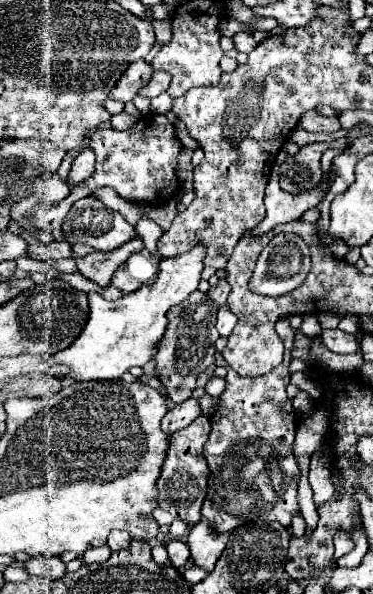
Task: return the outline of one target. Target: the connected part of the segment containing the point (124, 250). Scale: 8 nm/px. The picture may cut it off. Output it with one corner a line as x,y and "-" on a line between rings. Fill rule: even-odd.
135,236
129,242
125,242
121,248
111,250
111,252
93,252
87,254
85,258
77,258
77,268
79,272
89,278
91,282
99,284
99,286
109,286
109,280
115,272
117,266
121,266
133,252
145,248
143,238

